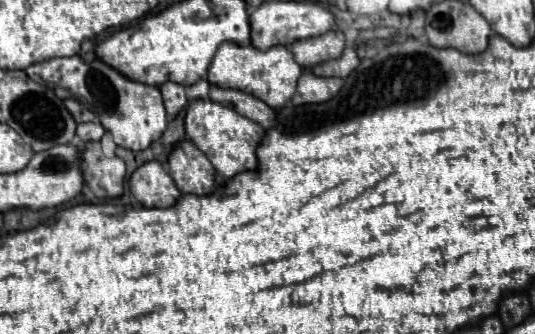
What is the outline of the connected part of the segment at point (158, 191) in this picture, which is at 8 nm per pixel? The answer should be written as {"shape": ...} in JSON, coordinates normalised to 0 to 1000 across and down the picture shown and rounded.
{"shape":[[[295,479],[265,491],[247,521],[243,575],[273,623],[318,623],[318,611],[340,587],[321,527]]]}

